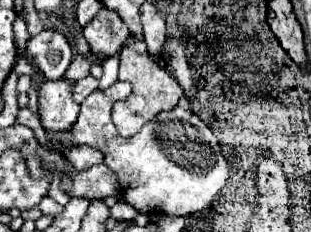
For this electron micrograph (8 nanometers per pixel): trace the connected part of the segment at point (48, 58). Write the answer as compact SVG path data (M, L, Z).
M41 31L39 35L29 37L25 53L35 59L47 79L61 79L73 59L69 41L57 31Z

